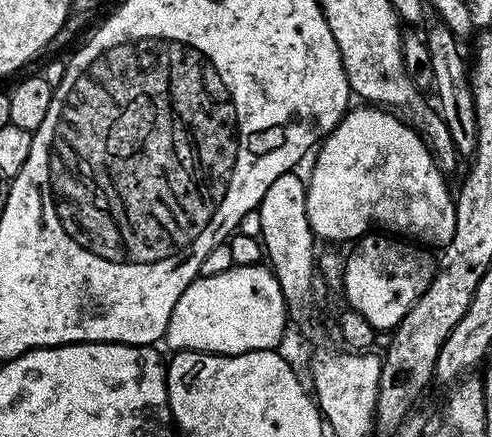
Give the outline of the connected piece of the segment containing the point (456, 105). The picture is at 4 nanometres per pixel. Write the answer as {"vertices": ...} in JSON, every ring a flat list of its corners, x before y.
{"vertices":[[434,22,426,31,430,62,433,63,434,92,438,94,438,110,450,128,457,152,462,158,470,158,476,151,476,111,474,110,471,77,467,61,460,54,461,41,441,22]]}

